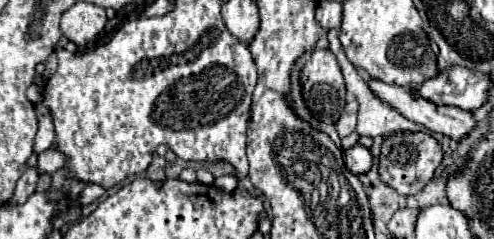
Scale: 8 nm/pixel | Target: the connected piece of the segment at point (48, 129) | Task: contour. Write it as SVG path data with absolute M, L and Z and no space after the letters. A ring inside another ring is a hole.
M36 103L36 115L38 115L38 133L36 133L34 151L40 155L42 151L54 145L54 123L52 123L52 113L44 103Z

